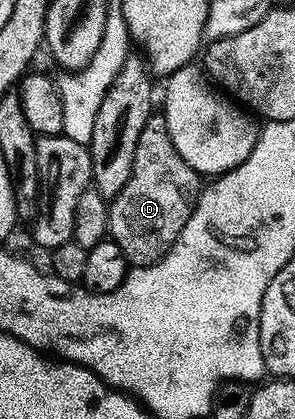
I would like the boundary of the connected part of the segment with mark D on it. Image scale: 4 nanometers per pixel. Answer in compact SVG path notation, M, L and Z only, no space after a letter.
M153 112L150 120L146 120L146 128L142 128L142 136L138 136L134 172L108 207L108 233L111 241L122 248L129 264L151 266L168 253L196 209L201 189L201 175L178 156L178 148L174 148L174 140L170 140L163 113Z

